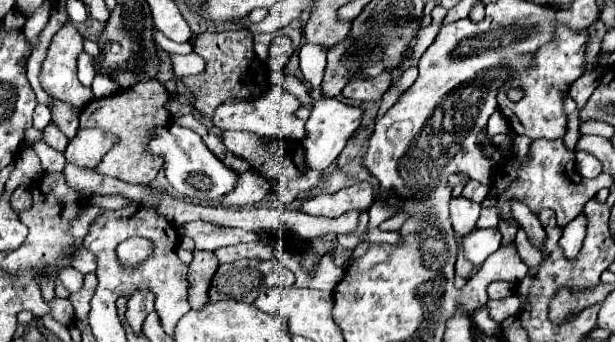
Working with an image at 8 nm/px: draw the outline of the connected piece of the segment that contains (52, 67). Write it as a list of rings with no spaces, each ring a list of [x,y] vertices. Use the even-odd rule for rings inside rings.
[[[64,24],[52,38],[50,42],[50,48],[48,48],[48,54],[46,54],[46,60],[42,64],[42,72],[40,72],[40,84],[42,88],[46,90],[48,96],[52,98],[58,98],[58,100],[64,100],[76,108],[82,108],[86,106],[86,102],[90,102],[94,96],[92,96],[92,90],[90,88],[84,88],[78,78],[76,78],[76,62],[78,62],[78,56],[84,52],[84,42],[82,42],[82,34],[80,30],[74,26],[74,24]]]

